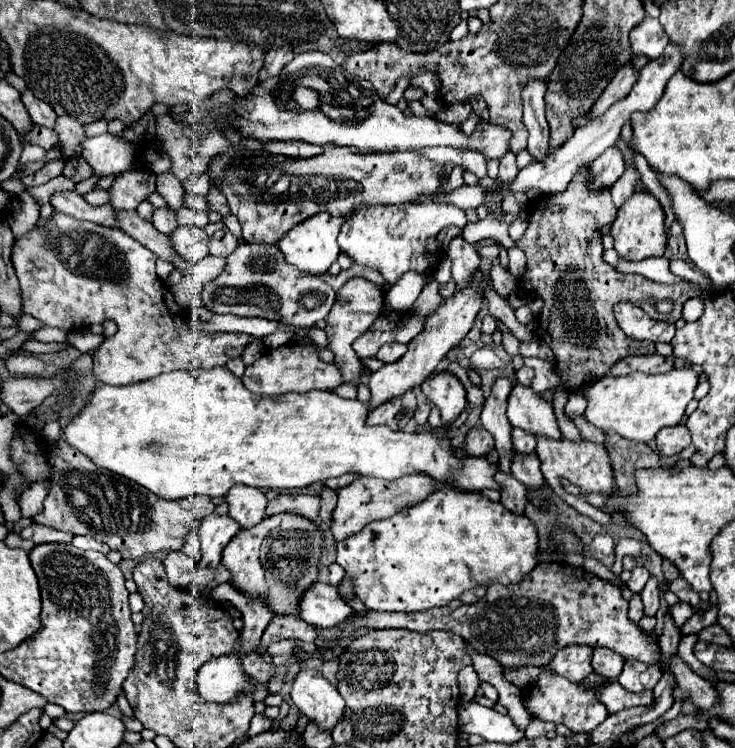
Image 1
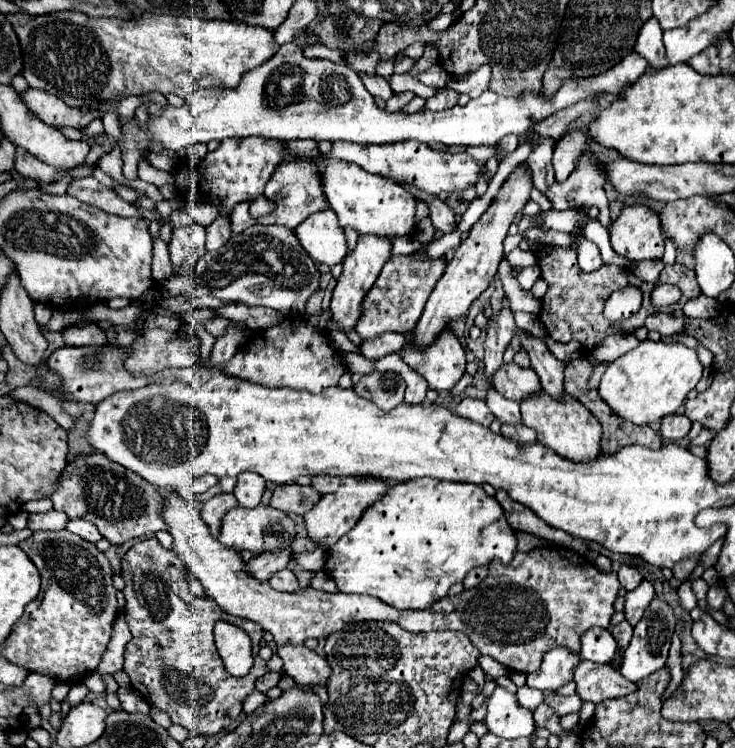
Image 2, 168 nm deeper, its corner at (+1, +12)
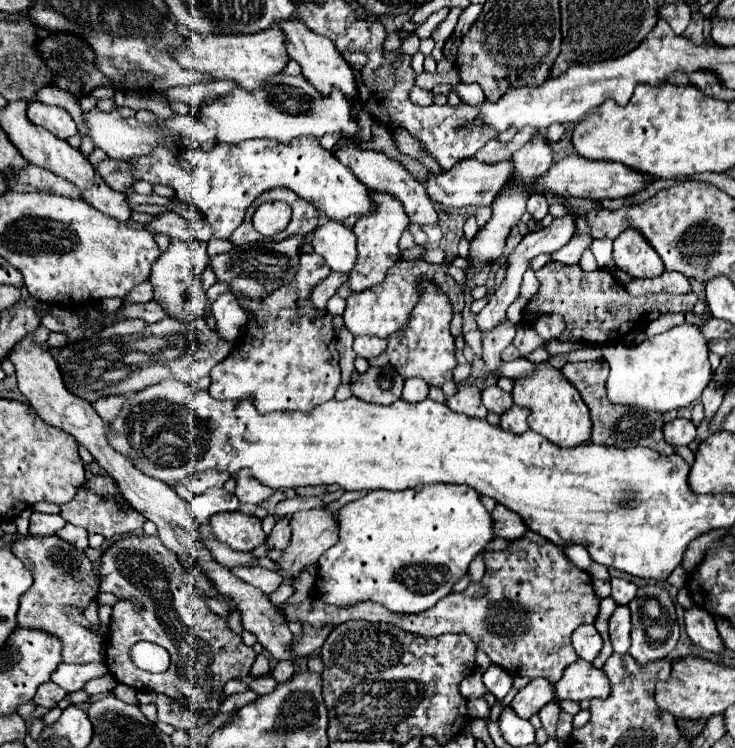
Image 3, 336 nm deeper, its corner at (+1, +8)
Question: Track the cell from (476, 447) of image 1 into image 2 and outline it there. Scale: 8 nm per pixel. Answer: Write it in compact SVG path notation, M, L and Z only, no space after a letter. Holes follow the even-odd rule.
M463 398L463 400L457 404L455 410L457 410L459 416L469 418L469 420L473 420L473 422L479 422L481 426L489 426L491 420L495 418L495 416L489 412L485 400L477 400L477 398Z

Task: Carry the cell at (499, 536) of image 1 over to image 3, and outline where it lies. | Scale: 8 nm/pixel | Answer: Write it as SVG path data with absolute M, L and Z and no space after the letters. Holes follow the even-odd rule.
M419 484L405 492L373 490L339 510L339 526L337 546L319 558L317 596L335 606L371 600L399 614L417 614L433 608L453 590L453 584L465 576L471 560L495 538L491 514L481 504L479 494L465 484Z

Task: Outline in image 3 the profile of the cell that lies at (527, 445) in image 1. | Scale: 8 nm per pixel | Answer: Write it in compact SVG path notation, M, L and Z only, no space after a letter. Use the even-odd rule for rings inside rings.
M489 386L483 390L483 404L489 412L505 414L513 406L513 396L509 392L503 392L499 386Z

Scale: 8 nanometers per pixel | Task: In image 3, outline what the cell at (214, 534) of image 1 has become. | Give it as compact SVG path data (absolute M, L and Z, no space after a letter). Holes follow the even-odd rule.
M213 488L209 492L193 496L189 506L197 524L207 524L213 514L239 510L239 500L235 494L229 494L225 488Z

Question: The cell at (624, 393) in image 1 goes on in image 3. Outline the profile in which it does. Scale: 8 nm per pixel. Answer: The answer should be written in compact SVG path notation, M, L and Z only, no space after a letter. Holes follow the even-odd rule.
M693 324L675 326L659 336L645 338L635 346L605 344L603 358L611 366L605 382L607 398L613 404L635 406L659 414L689 406L693 400L699 400L711 380L711 364L707 354L707 340L701 336L699 326Z

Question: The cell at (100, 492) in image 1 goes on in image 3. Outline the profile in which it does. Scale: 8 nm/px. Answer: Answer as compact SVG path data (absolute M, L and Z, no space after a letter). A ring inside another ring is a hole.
M93 476L89 478L83 488L77 492L77 496L61 506L61 516L71 524L83 524L89 528L91 534L101 534L105 538L113 536L129 536L135 534L135 530L141 530L145 524L145 516L137 512L121 494L119 486L109 476Z

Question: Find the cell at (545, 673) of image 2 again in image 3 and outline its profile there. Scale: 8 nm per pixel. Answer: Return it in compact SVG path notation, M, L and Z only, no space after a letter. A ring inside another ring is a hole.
M535 678L523 690L519 690L511 704L521 718L531 718L551 700L555 700L555 684L547 678Z

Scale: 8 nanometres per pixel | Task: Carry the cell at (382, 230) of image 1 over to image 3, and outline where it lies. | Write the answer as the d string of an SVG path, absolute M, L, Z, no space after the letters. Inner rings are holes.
M317 138L293 140L289 144L273 140L245 140L241 144L217 144L213 150L183 152L157 148L157 154L131 160L135 176L151 184L171 186L181 202L193 204L211 224L215 238L229 238L241 224L247 206L265 190L289 188L315 204L327 218L343 222L349 216L369 216L375 212L371 190L337 156L319 146Z

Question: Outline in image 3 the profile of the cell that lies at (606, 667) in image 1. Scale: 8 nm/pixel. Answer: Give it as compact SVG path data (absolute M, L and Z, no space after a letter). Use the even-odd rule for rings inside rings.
M583 624L581 628L577 628L577 632L573 632L573 648L579 658L593 662L603 648L603 638L593 624Z

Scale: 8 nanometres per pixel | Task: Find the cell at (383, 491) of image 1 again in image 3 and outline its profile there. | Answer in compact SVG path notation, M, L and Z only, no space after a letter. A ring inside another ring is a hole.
M327 506L295 512L291 518L291 530L291 546L285 550L279 566L285 574L297 576L305 566L315 564L325 550L337 544L337 512L331 512Z

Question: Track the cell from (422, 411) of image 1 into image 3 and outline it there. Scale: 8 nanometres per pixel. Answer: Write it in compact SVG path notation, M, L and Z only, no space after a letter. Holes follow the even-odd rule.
M411 378L404 383L402 390L402 399L408 402L421 402L425 400L429 394L429 386L425 384L425 380L417 380L417 378Z

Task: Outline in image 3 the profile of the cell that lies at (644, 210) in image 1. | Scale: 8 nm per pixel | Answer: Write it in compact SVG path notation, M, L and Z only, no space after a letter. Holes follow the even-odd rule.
M635 228L623 230L613 240L613 258L633 278L653 278L665 270L661 256L657 256L655 248Z

